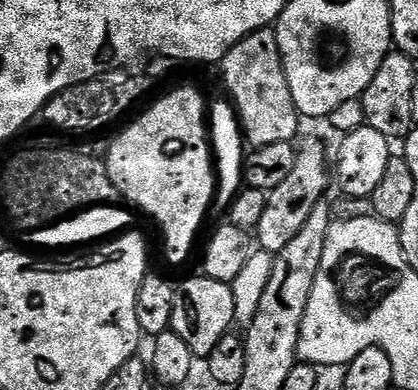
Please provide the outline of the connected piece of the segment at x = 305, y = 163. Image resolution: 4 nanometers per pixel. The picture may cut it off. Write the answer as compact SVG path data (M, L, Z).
M310 140L306 145L298 148L296 166L292 166L292 174L280 182L280 186L273 188L266 197L264 214L260 214L260 222L256 229L256 244L259 249L276 254L300 234L300 226L308 222L308 214L316 210L318 204L323 203L326 187L331 187L332 176L326 173L326 164L322 159L326 156L326 148L318 140Z

